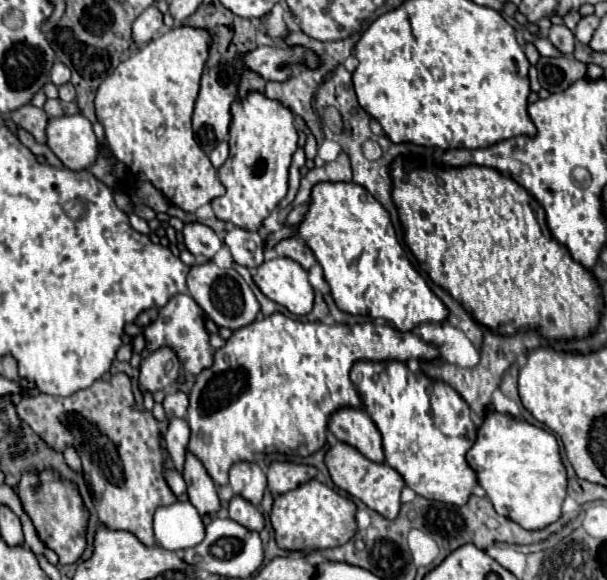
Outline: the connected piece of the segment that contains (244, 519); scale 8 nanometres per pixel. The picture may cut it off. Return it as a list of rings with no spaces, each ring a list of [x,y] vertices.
[[[242,497],[230,499],[228,515],[230,515],[230,519],[238,521],[240,525],[244,525],[246,529],[252,529],[256,533],[260,533],[264,529],[264,515],[260,513],[260,509]]]

